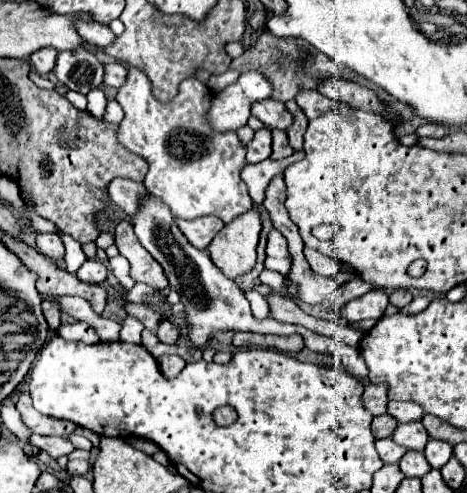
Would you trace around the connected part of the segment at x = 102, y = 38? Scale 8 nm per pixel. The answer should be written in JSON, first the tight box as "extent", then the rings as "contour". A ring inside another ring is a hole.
{"extent":[77,21,115,49],"contour":[[[79,21],[77,23],[77,31],[79,31],[79,35],[83,39],[87,39],[89,43],[93,43],[99,49],[105,49],[109,43],[115,41],[115,35],[111,33],[111,29],[107,25],[97,23],[97,21],[91,21],[91,23]]]}

